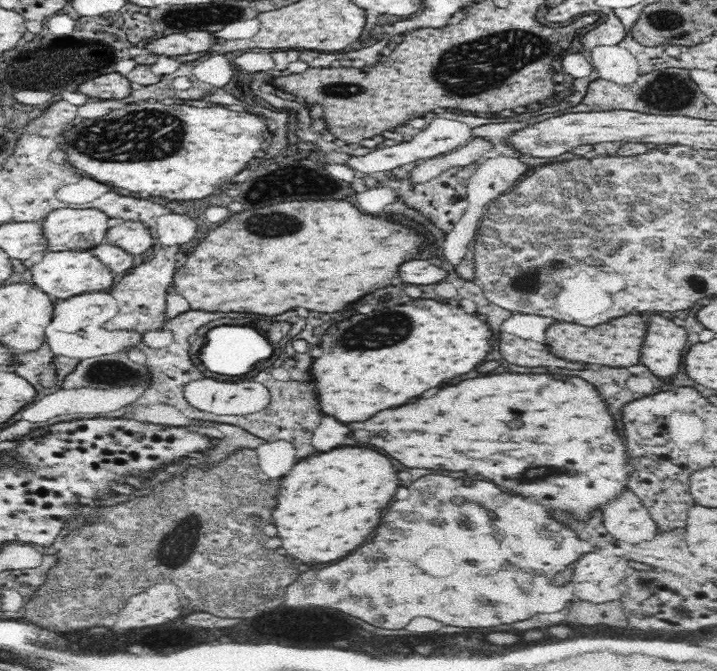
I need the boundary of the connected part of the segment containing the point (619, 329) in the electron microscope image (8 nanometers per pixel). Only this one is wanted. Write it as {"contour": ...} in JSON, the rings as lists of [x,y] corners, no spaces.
{"contour":[[[622,316],[608,324],[586,328],[578,324],[555,322],[546,328],[546,346],[548,352],[558,358],[572,360],[572,364],[597,364],[612,368],[627,368],[638,364],[641,348],[646,336],[646,320],[642,316]]]}

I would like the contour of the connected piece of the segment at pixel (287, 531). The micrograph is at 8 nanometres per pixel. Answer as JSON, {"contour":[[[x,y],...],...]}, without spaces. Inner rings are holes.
{"contour":[[[344,446],[298,462],[294,470],[290,470],[290,474],[282,478],[276,498],[278,504],[272,512],[274,524],[278,528],[278,536],[282,538],[282,548],[292,558],[298,558],[304,564],[332,562],[344,558],[348,552],[356,550],[356,546],[360,546],[380,524],[382,512],[388,508],[388,502],[392,500],[396,486],[398,486],[398,478],[392,468],[392,462],[370,448]]]}

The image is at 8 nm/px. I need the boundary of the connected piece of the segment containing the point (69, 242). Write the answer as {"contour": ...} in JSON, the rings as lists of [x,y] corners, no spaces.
{"contour":[[[94,206],[53,210],[42,223],[48,251],[91,251],[106,242],[108,219],[105,212]]]}

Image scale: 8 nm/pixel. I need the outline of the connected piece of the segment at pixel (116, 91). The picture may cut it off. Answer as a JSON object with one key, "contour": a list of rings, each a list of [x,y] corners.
{"contour":[[[107,72],[80,83],[78,91],[86,96],[102,100],[120,100],[132,94],[130,81],[120,73]]]}

